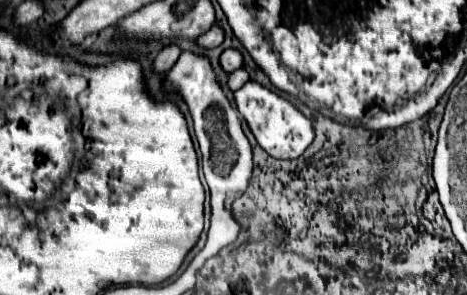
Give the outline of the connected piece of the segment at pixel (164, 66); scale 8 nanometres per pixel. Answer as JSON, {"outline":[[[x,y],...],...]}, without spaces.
{"outline":[[[175,45],[165,47],[165,49],[155,57],[155,61],[153,61],[153,71],[155,71],[155,73],[167,73],[167,71],[173,67],[173,63],[177,61],[179,55],[181,55],[179,47],[175,47]]]}

